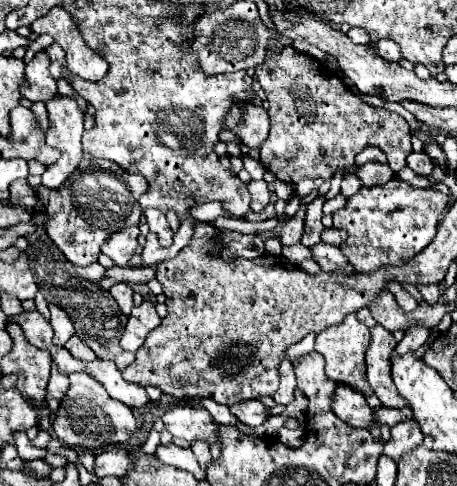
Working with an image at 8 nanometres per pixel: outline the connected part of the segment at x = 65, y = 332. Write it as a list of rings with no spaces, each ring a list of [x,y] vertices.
[[[54,304],[50,306],[50,314],[52,314],[50,322],[54,326],[54,344],[64,346],[74,336],[74,326],[72,326],[68,314],[62,308],[54,306]]]

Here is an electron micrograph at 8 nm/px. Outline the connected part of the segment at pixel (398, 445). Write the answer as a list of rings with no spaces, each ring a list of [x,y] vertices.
[[[404,420],[400,424],[396,424],[394,428],[390,428],[390,440],[386,442],[384,454],[388,454],[390,458],[394,458],[396,462],[400,460],[400,456],[416,446],[426,446],[432,448],[434,440],[432,436],[426,436],[420,426],[416,424],[416,420]]]

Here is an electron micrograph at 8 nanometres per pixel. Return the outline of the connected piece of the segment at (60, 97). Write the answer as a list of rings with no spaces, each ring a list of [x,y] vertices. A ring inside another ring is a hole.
[[[56,94],[54,98],[50,98],[44,104],[46,104],[46,110],[48,110],[48,120],[50,120],[50,128],[48,128],[48,134],[46,134],[46,144],[50,148],[56,148],[60,152],[60,158],[46,168],[46,172],[42,174],[42,184],[48,186],[48,188],[58,188],[64,180],[70,178],[70,174],[76,170],[76,166],[82,158],[80,138],[82,138],[82,132],[84,132],[84,126],[82,126],[84,112],[74,98],[64,96],[64,94]]]

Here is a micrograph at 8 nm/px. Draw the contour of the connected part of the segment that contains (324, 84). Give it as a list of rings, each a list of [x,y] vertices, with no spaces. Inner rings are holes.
[[[270,38],[266,60],[256,68],[256,78],[270,102],[270,110],[268,110],[270,134],[260,146],[260,162],[264,164],[266,170],[270,170],[276,178],[284,180],[286,184],[294,186],[302,178],[330,180],[336,168],[350,168],[354,164],[356,154],[360,154],[368,146],[376,146],[382,152],[386,152],[388,166],[394,172],[406,168],[406,158],[412,152],[408,122],[394,112],[388,112],[384,108],[374,108],[362,102],[324,62],[300,54],[292,46],[284,46],[278,50],[276,38]]]

